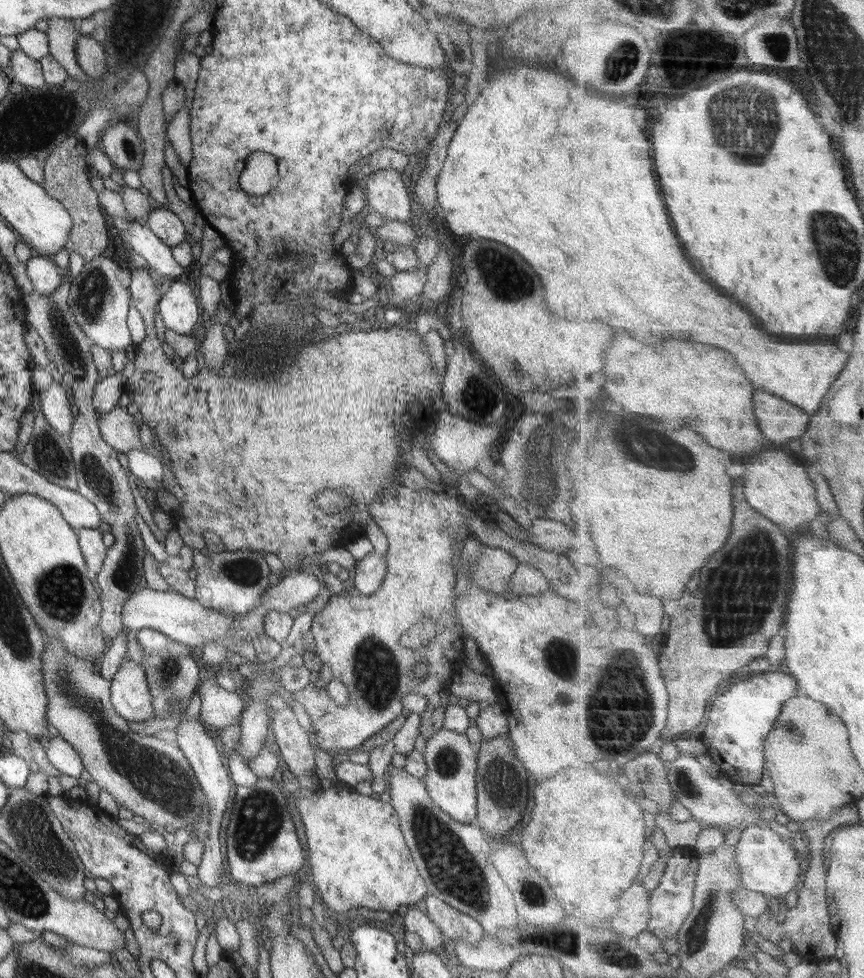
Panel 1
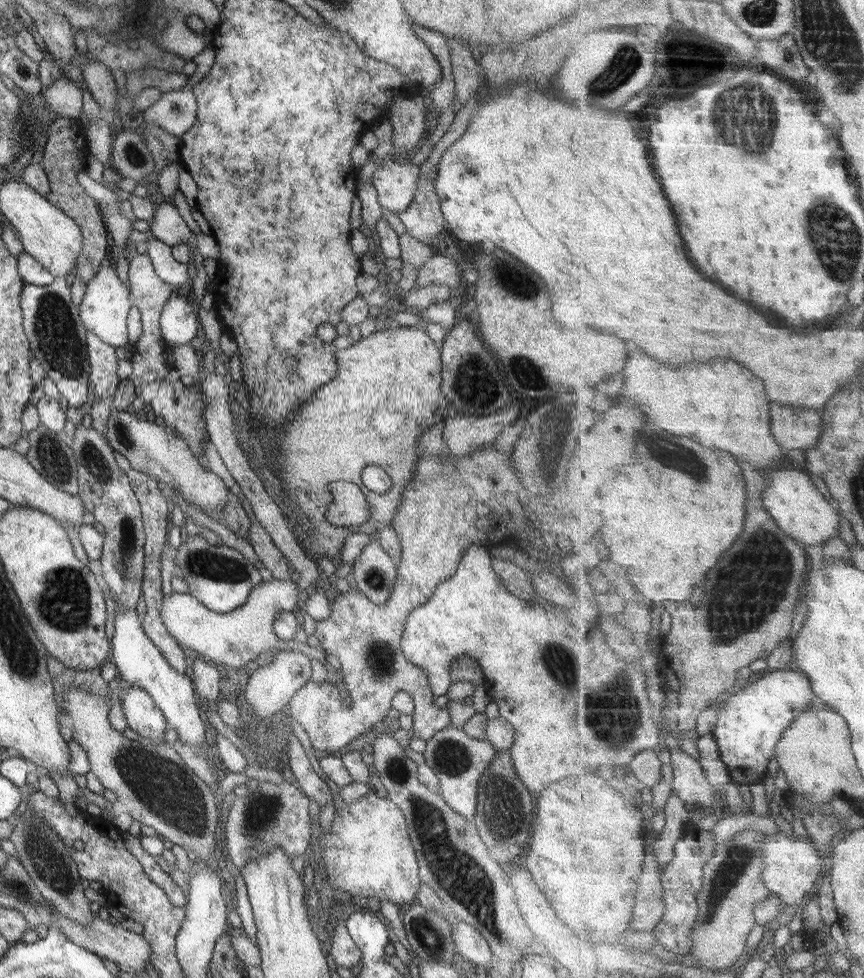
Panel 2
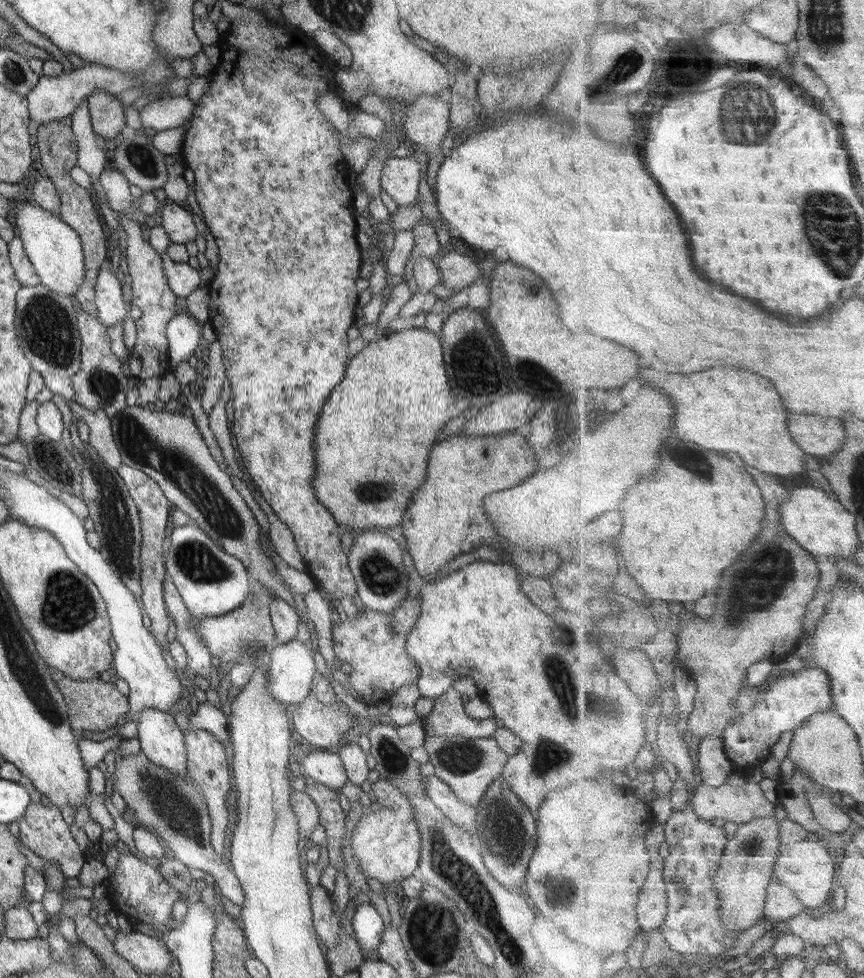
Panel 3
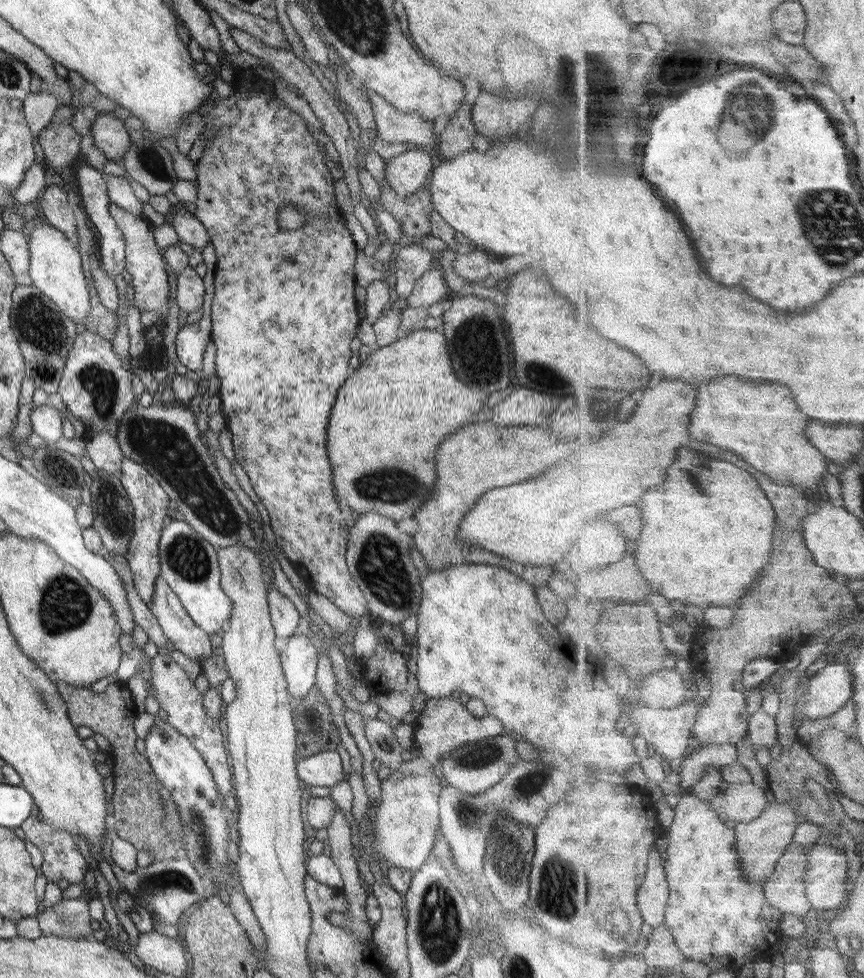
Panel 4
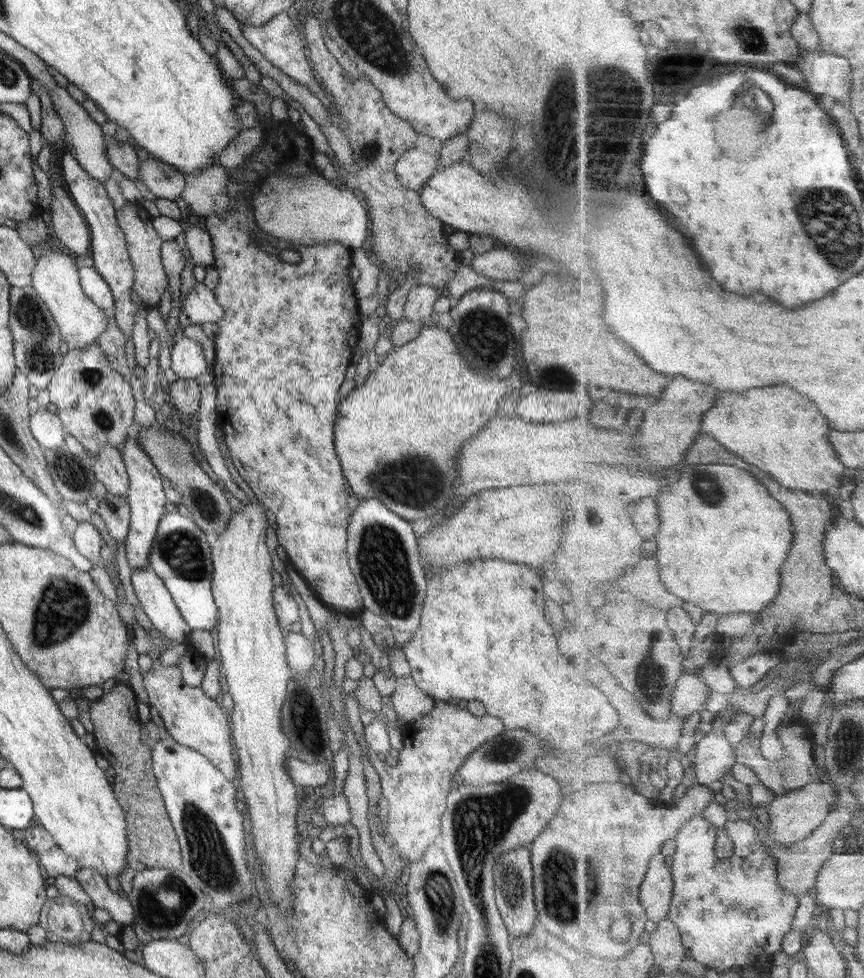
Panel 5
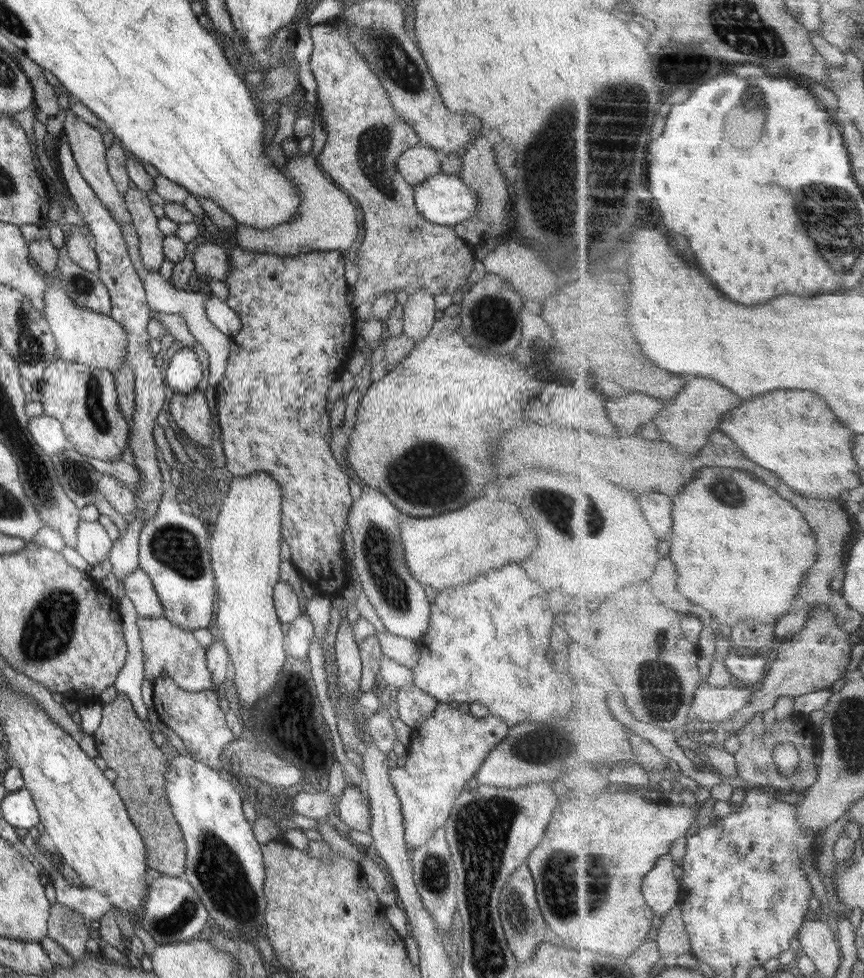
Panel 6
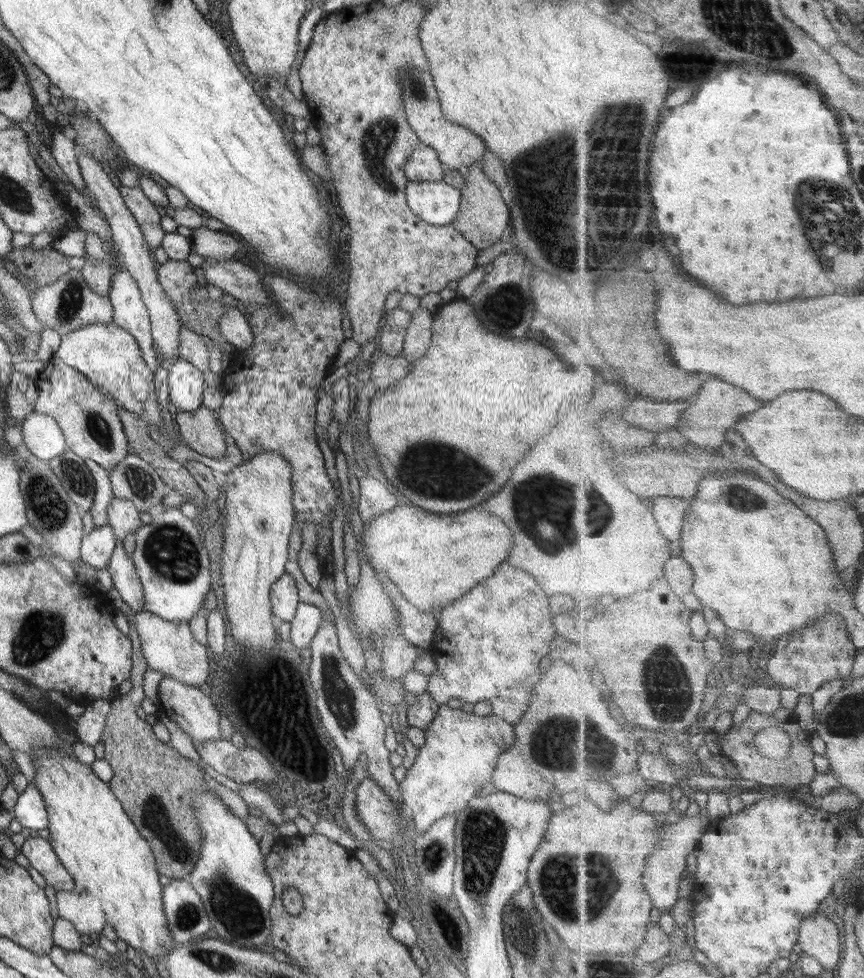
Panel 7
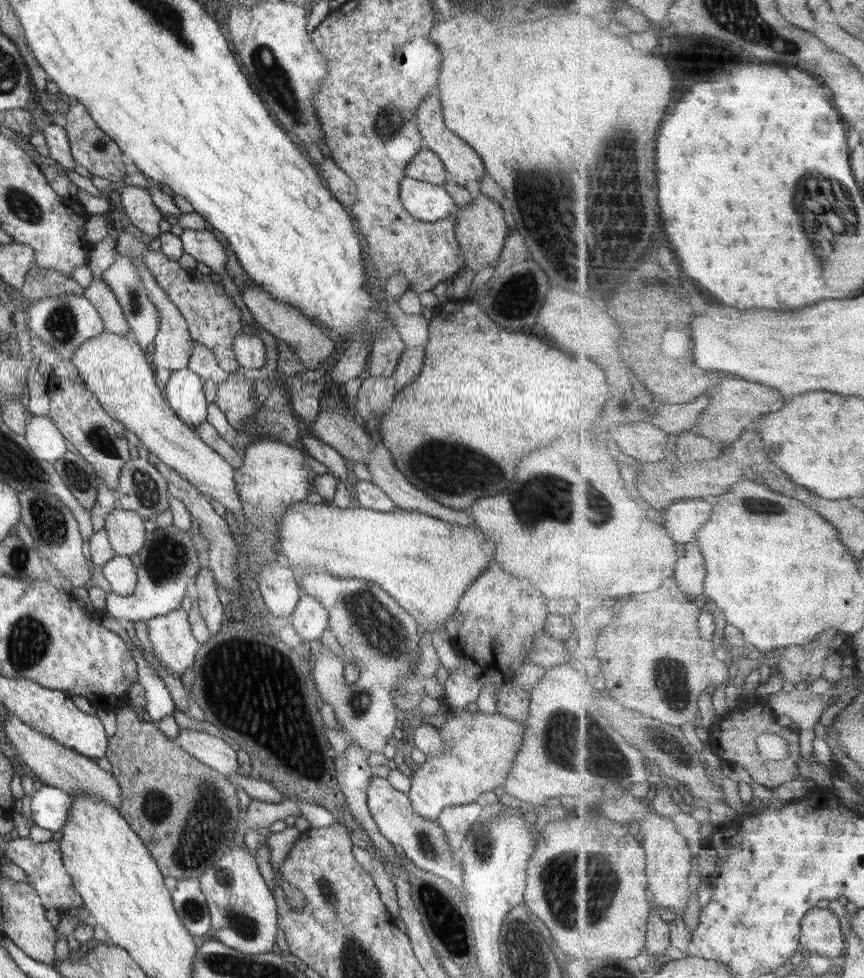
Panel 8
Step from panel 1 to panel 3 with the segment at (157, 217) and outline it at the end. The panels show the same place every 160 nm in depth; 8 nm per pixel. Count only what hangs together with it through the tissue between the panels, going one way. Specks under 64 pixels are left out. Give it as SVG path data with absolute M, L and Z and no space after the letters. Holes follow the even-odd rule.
M171 202L161 209L158 215L161 228L167 233L171 243L193 242L197 230L191 219L191 212L183 209L183 204Z

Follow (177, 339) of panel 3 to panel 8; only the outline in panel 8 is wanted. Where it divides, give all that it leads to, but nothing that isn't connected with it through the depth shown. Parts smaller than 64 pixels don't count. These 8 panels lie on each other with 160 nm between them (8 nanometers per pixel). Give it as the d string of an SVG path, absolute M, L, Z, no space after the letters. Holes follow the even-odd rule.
M185 367L170 373L167 382L161 387L170 409L190 429L206 421L208 404L203 396L202 382Z

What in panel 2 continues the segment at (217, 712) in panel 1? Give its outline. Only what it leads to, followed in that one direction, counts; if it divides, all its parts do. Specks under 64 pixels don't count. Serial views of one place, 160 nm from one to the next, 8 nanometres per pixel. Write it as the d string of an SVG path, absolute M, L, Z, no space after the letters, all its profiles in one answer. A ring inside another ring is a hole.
M195 655L192 656L191 662L193 664L193 686L195 686L195 692L199 694L201 701L222 698L217 687L222 676L222 669L216 665L207 664L203 658Z

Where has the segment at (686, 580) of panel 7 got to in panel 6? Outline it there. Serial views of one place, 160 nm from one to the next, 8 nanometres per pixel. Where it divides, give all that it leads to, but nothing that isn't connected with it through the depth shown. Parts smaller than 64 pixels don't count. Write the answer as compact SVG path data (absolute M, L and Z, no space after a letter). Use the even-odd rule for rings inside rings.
M670 558L662 559L657 563L655 575L649 579L651 582L651 592L655 598L661 598L663 604L671 607L680 614L693 614L702 620L706 626L714 627L716 618L706 608L700 604L694 603L689 598L685 598L679 590L677 590L677 579L679 572L675 570L676 566L671 562Z

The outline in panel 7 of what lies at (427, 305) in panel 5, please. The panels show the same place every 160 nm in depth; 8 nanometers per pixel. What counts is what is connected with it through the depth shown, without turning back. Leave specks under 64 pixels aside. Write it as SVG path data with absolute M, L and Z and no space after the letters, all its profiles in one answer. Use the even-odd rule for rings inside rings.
M421 307L410 315L402 342L402 357L408 362L408 370L412 362L419 360L431 344L432 321L433 314Z

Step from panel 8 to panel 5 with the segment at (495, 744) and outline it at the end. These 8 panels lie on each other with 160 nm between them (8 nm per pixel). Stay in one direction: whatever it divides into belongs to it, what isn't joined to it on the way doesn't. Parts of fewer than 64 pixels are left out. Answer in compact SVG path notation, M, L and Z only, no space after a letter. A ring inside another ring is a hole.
M434 701L433 708L425 716L401 726L402 748L398 751L395 766L379 761L376 752L367 745L366 759L379 777L381 794L388 804L384 816L385 834L401 858L409 862L418 861L425 849L436 843L452 776L469 754L501 734L503 729L499 718L487 714L476 717L467 709L459 709L457 705Z

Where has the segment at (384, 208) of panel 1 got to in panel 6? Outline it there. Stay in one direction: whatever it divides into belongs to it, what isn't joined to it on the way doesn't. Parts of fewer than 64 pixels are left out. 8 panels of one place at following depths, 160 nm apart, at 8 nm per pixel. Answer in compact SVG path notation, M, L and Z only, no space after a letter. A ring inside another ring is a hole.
M411 148L396 160L397 173L414 187L425 179L440 174L440 154L432 148Z

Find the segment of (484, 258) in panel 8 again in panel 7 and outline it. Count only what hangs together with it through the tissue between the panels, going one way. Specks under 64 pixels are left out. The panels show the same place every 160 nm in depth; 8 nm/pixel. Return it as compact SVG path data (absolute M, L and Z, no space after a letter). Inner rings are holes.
M474 163L465 168L463 174L465 181L460 189L459 208L450 225L473 248L481 252L499 241L501 232L509 228L509 214L499 189L483 175L479 164Z

